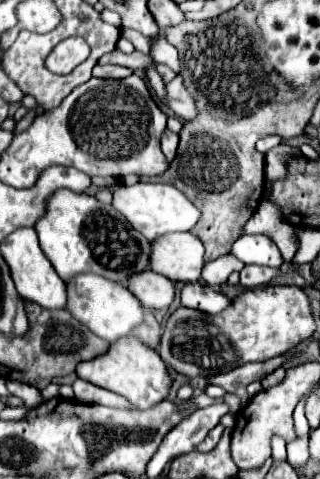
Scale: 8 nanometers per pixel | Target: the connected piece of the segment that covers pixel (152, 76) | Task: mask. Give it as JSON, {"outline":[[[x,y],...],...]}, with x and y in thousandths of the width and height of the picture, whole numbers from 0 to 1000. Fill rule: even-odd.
{"outline":[[[463,140],[450,152],[456,152],[463,173],[469,173],[469,182],[481,186],[481,194],[506,207],[506,198],[513,198],[513,190],[506,190],[506,186],[513,186],[513,169],[506,169],[506,161],[494,157],[494,148],[488,148],[481,140]]]}

